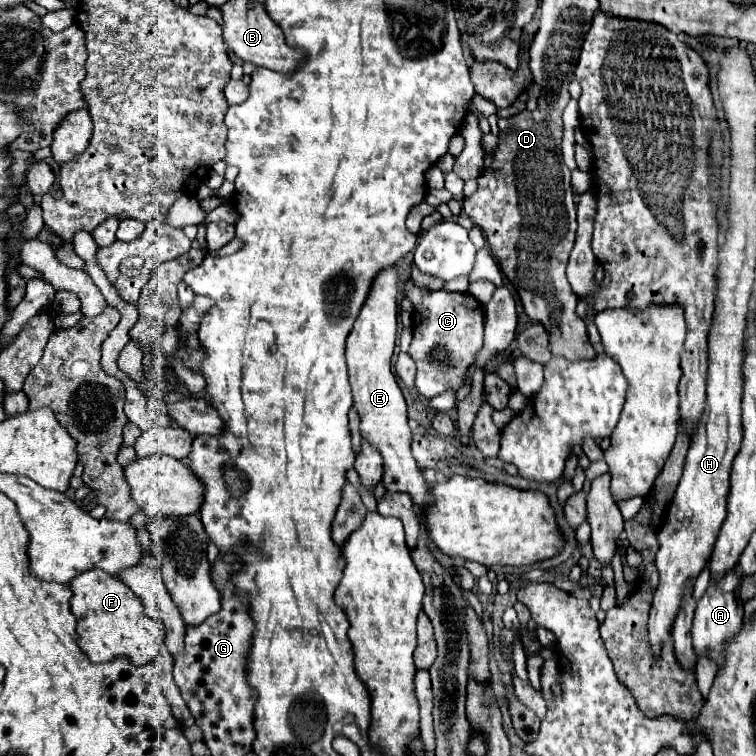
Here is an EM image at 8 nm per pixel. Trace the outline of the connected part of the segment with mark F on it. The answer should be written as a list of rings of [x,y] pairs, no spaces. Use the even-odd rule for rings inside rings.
[[[100,569],[80,573],[70,583],[72,613],[76,617],[78,645],[92,663],[106,663],[116,657],[128,657],[132,665],[146,665],[154,661],[164,643],[164,625],[150,619],[140,605],[140,599],[116,577]]]

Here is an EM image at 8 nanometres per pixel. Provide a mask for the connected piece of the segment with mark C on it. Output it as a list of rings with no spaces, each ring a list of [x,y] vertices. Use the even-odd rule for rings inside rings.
[[[412,279],[404,283],[404,295],[410,299],[414,307],[414,325],[412,325],[412,343],[408,355],[418,365],[416,375],[416,389],[424,397],[434,397],[449,388],[457,391],[466,382],[466,371],[472,365],[476,351],[482,347],[482,333],[484,333],[484,311],[478,299],[470,293],[452,293],[452,291],[428,291],[418,287]],[[434,347],[443,347],[447,352],[447,363],[450,369],[445,372],[435,369],[429,363],[430,351]]]

